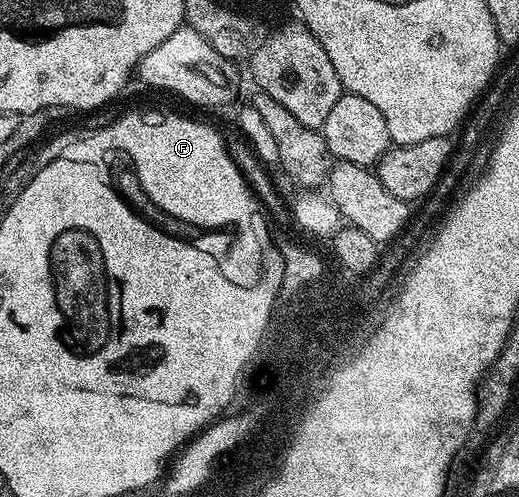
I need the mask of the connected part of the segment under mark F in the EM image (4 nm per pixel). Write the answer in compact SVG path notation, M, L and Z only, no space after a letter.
M131 112L89 134L73 140L66 139L60 158L100 167L104 156L111 150L122 151L131 160L130 165L143 185L145 195L168 215L189 222L202 230L215 230L211 228L223 226L247 228L254 223L252 220L257 210L259 211L259 200L239 172L238 166L231 160L224 135L221 136L213 127L183 116L173 116L155 123L143 112Z

